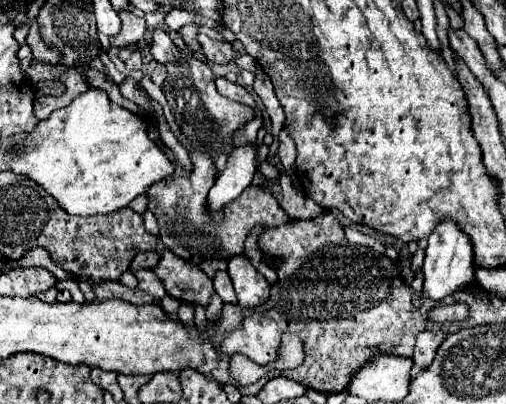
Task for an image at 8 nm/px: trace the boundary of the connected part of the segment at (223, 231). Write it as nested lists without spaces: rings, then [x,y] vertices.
[[[192,151],[190,157],[192,157],[194,171],[186,173],[174,161],[176,171],[170,177],[174,181],[190,179],[190,187],[186,189],[186,199],[184,199],[182,189],[150,187],[146,193],[150,197],[148,209],[156,215],[158,225],[160,225],[160,241],[176,255],[196,255],[196,265],[206,257],[230,259],[232,255],[244,253],[244,239],[256,223],[262,223],[266,227],[278,227],[288,221],[288,215],[284,213],[284,209],[278,205],[276,197],[268,189],[248,187],[248,189],[244,189],[244,195],[240,195],[240,199],[236,199],[236,203],[228,205],[228,219],[224,219],[224,223],[220,223],[220,227],[212,227],[212,223],[208,223],[208,219],[204,219],[204,199],[210,191],[210,185],[214,183],[216,169],[214,169],[212,159],[200,151]]]

